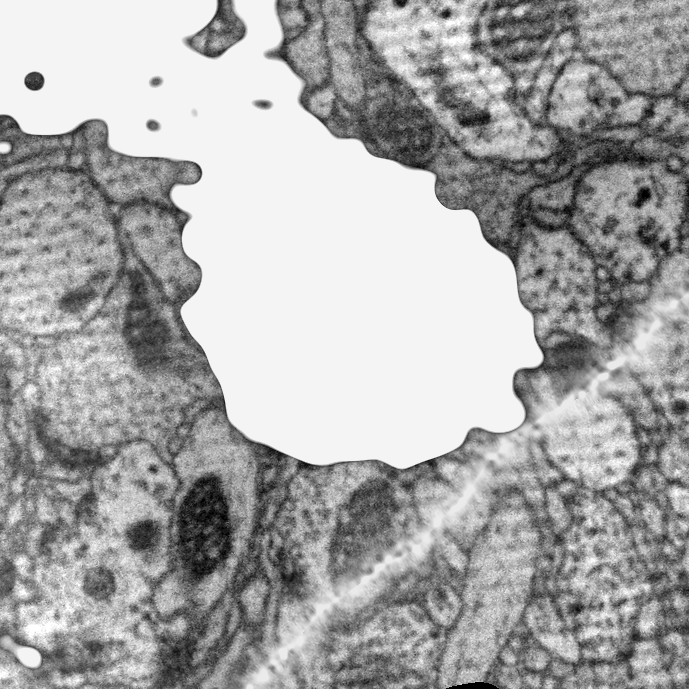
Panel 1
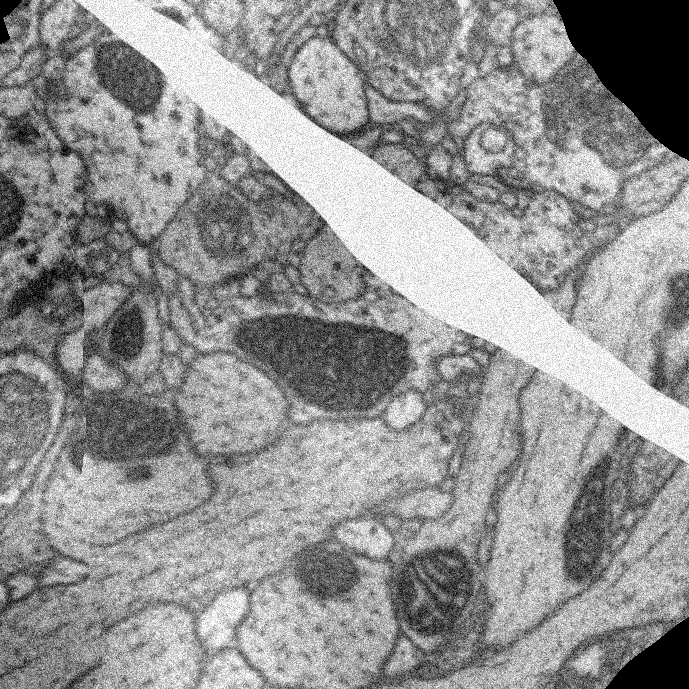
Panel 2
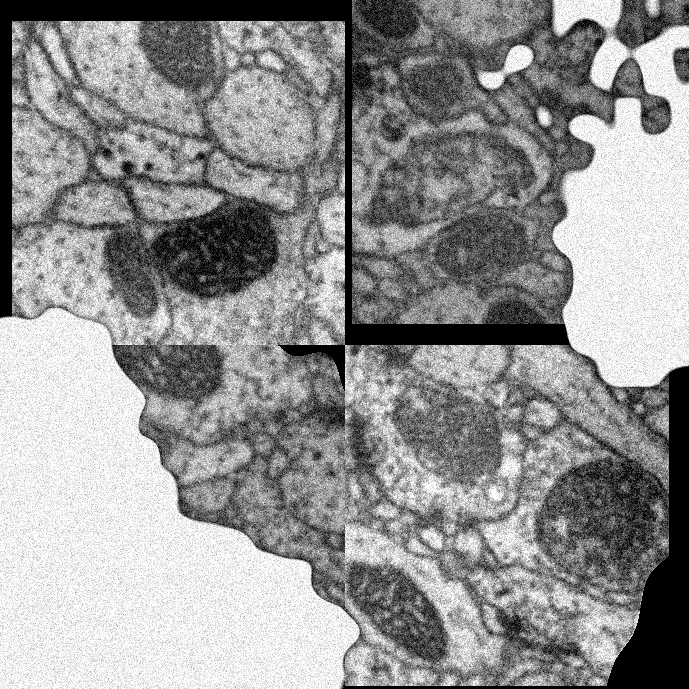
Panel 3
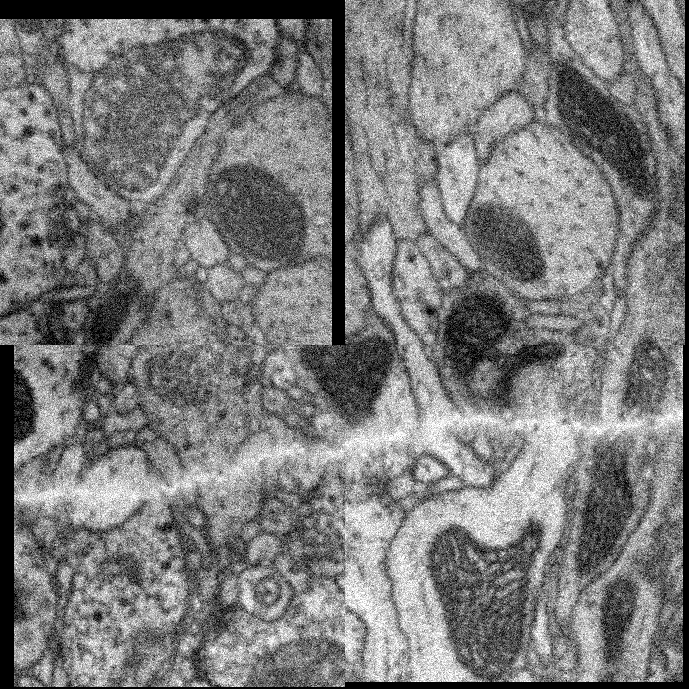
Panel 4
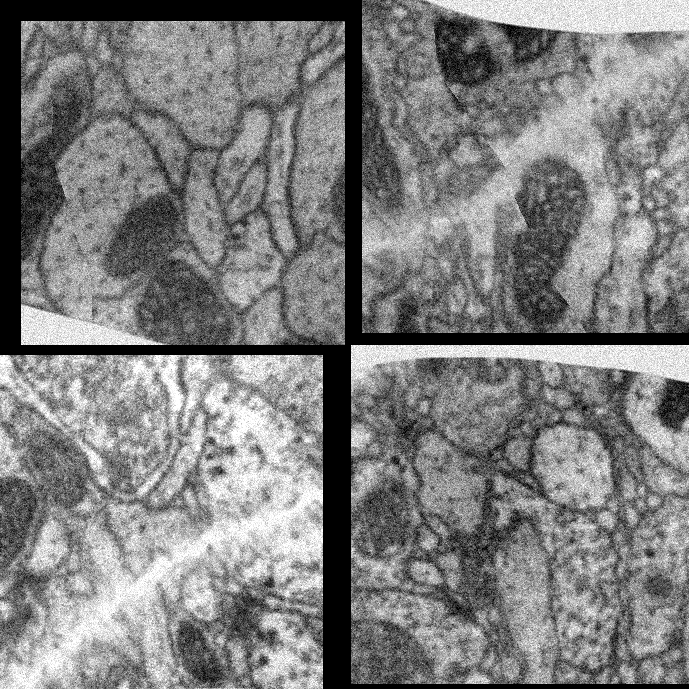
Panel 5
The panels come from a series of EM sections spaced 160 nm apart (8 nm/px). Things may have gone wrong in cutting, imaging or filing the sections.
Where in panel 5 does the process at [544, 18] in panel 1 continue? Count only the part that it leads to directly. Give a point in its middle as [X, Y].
[196, 372]

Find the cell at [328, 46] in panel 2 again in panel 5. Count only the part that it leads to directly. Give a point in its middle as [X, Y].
[574, 467]

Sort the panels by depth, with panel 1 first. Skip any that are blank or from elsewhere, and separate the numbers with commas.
1, 3, 5, 4, 2

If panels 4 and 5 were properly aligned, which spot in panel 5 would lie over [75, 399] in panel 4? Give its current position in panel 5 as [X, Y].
[607, 389]

